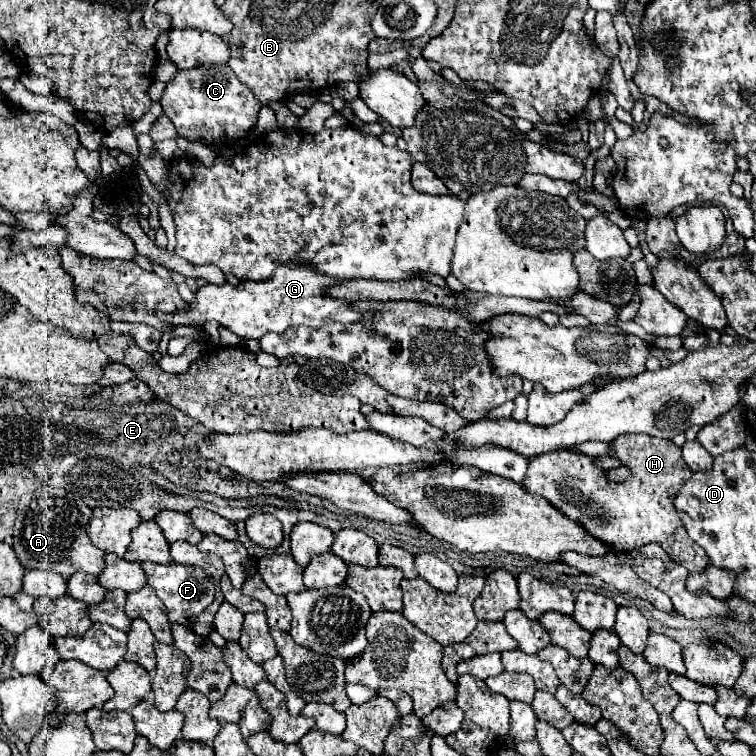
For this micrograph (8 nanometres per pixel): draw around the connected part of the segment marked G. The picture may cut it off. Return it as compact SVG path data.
M278 268L270 280L264 282L240 282L236 286L232 284L206 284L196 290L196 298L188 304L184 312L176 314L158 314L162 322L168 322L172 326L194 326L204 328L210 322L216 322L220 328L230 330L242 340L258 340L266 332L284 334L290 328L296 326L308 326L308 328L322 328L322 324L328 322L342 322L352 324L360 318L370 318L372 314L360 314L350 308L350 302L344 300L330 300L322 296L322 290L330 288L330 284L340 284L338 280L326 280L326 276L318 276L316 272L310 272L310 268Z

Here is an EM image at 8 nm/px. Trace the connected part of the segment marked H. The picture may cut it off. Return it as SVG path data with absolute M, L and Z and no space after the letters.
M618 436L610 442L610 456L618 458L630 470L628 480L610 480L606 470L594 464L594 456L562 450L530 460L522 488L544 496L556 510L578 522L596 540L614 548L614 552L630 552L658 542L676 564L682 564L690 572L702 572L708 566L708 556L688 536L672 504L682 484L692 476L690 468L678 460L678 446L670 440L654 440L650 436Z

